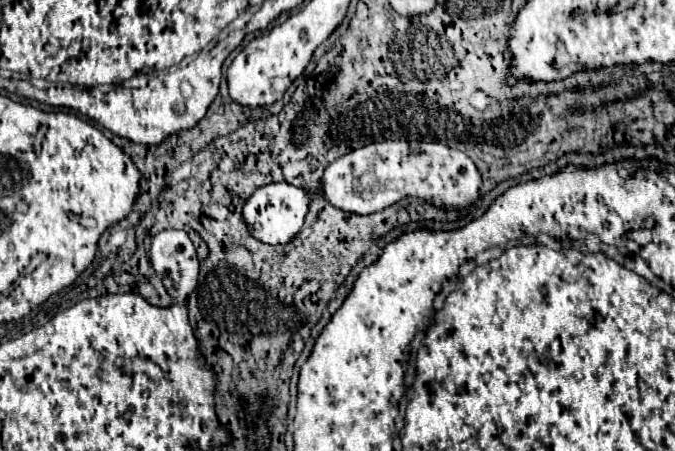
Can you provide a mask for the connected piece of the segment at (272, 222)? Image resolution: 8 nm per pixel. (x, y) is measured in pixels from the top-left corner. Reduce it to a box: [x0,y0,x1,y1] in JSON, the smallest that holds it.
[243,181,309,245]

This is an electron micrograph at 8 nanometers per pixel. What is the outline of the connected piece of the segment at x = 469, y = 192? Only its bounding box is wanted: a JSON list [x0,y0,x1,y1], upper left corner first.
[321,141,481,215]

